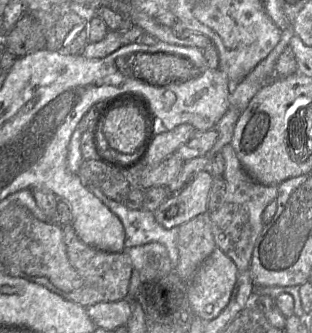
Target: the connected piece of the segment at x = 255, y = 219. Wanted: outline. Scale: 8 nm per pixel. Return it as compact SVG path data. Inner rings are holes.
M230 144L225 145L220 152L225 160L223 176L226 190L218 208L209 213L212 234L217 247L233 260L238 273L241 273L250 267L255 242L264 226L262 214L272 201L276 201L278 187L276 185L263 185L252 179L241 165Z

